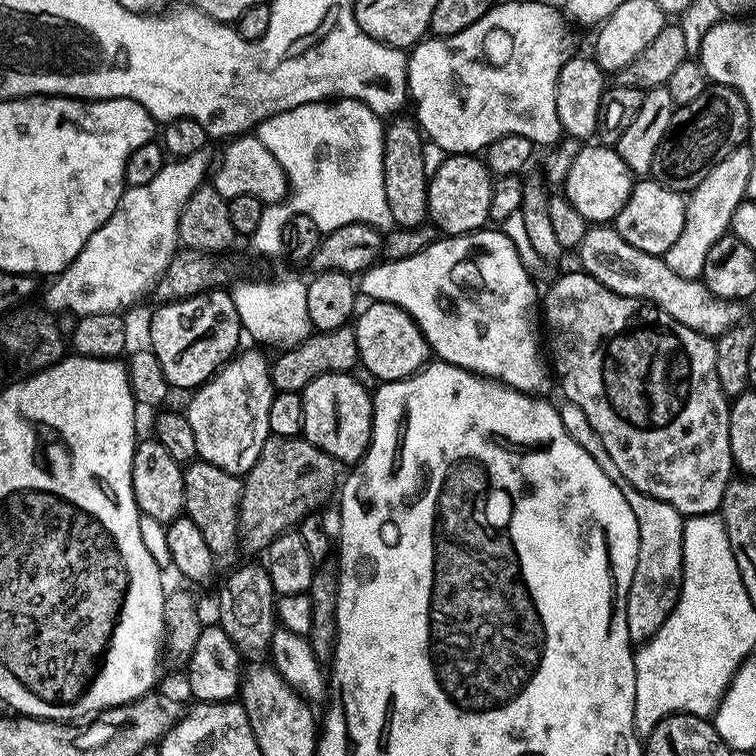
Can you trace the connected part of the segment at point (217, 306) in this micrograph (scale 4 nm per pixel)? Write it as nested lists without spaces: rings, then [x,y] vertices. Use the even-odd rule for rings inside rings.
[[[224,290],[200,292],[185,300],[161,303],[159,307],[148,324],[147,343],[158,362],[162,362],[162,374],[166,374],[173,389],[199,388],[211,380],[241,347],[238,310],[231,295]]]

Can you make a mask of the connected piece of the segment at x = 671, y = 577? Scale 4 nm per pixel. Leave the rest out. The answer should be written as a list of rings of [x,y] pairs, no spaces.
[[[564,402],[559,405],[559,410],[566,434],[570,434],[570,438],[574,438],[574,442],[578,442],[578,446],[582,446],[582,450],[586,450],[586,454],[590,454],[598,466],[602,466],[602,474],[606,474],[606,478],[610,478],[610,482],[622,490],[622,498],[626,498],[626,502],[630,502],[630,510],[634,510],[634,518],[638,522],[638,558],[626,598],[626,626],[633,642],[646,642],[660,629],[680,596],[680,579],[684,577],[682,542],[685,517],[674,510],[674,506],[638,491],[624,477],[622,470],[618,470],[618,465],[614,463],[614,458],[606,454],[598,434],[594,434],[594,426],[590,426],[582,409]]]

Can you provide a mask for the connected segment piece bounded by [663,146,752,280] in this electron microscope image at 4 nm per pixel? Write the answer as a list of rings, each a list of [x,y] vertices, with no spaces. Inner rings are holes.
[[[748,146],[734,150],[730,158],[718,162],[718,166],[714,166],[714,170],[710,170],[710,174],[706,174],[706,178],[692,189],[686,200],[686,222],[682,226],[682,234],[678,234],[678,242],[674,242],[663,257],[665,264],[679,277],[694,280],[703,277],[710,246],[714,246],[718,238],[729,235],[730,218],[746,199],[751,162]]]

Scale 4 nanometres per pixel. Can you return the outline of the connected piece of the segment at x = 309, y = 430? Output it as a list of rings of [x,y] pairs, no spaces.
[[[327,372],[314,378],[300,393],[304,415],[303,439],[347,466],[359,464],[372,441],[373,393],[367,392],[354,377],[346,372]]]

